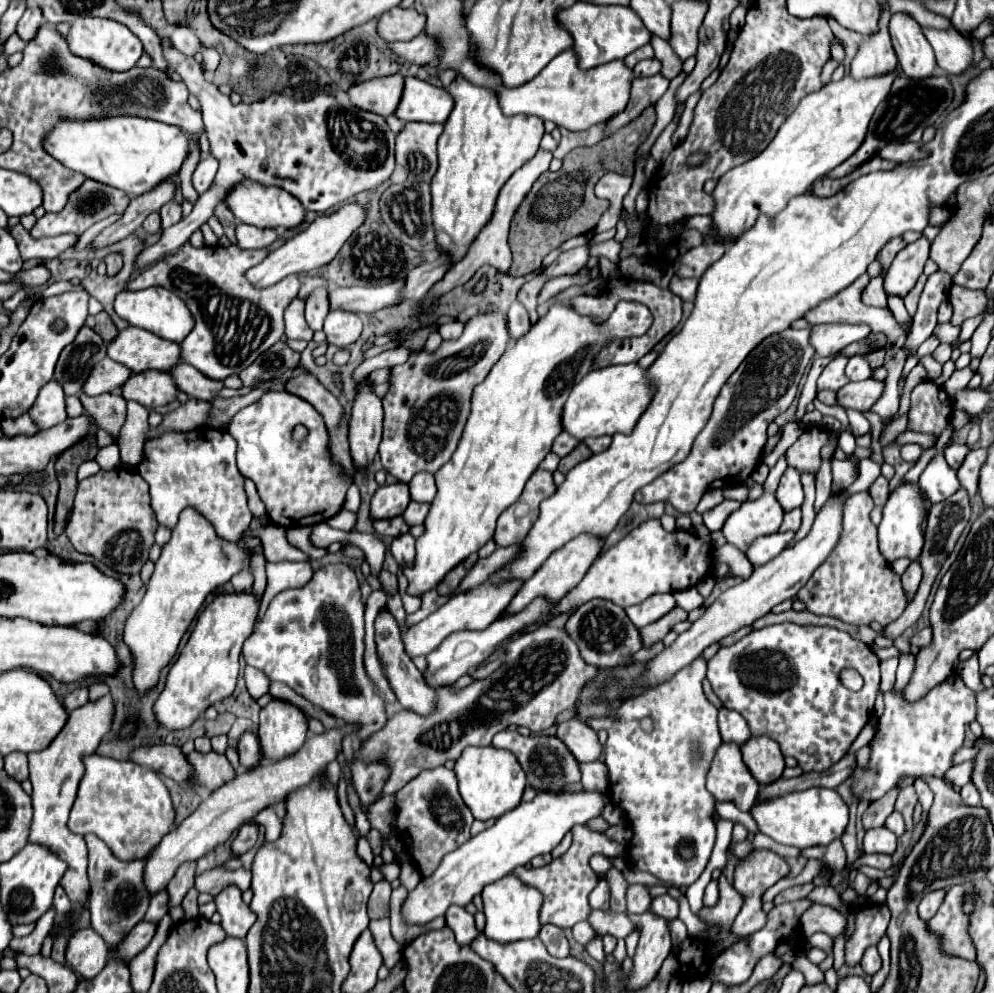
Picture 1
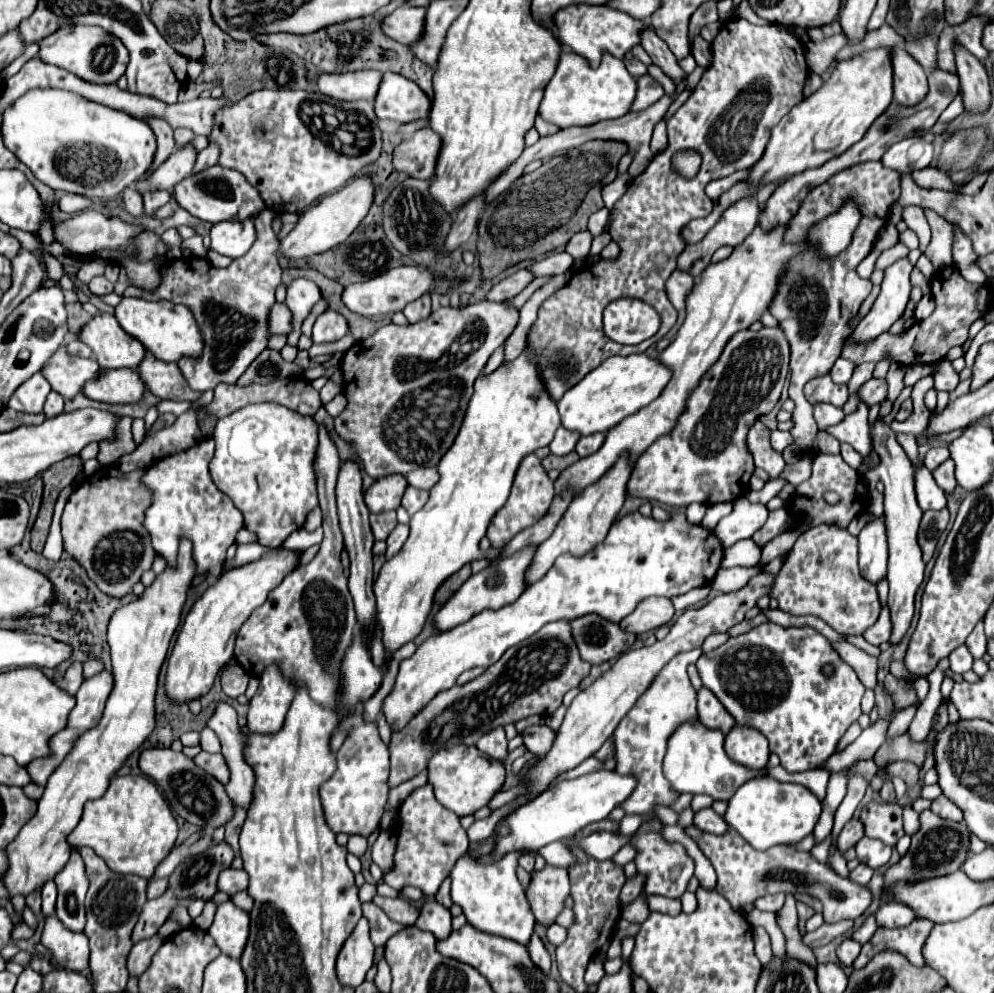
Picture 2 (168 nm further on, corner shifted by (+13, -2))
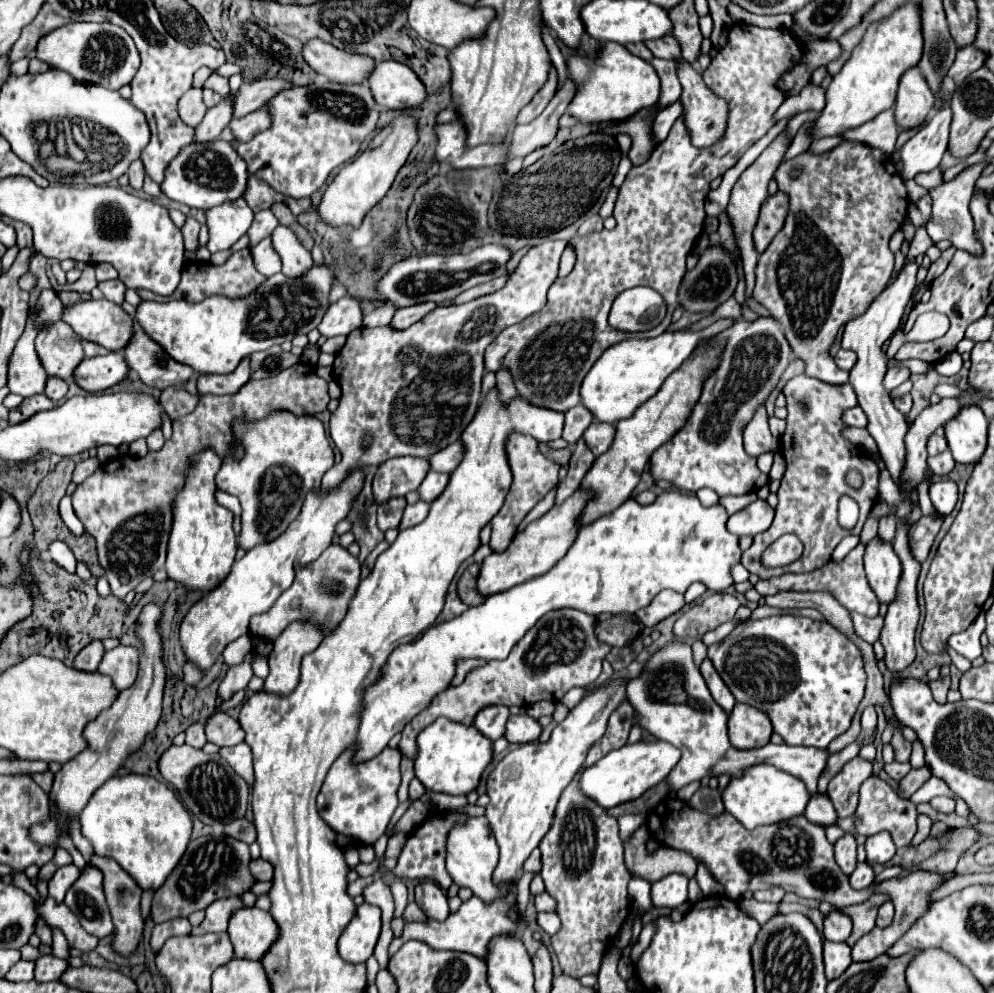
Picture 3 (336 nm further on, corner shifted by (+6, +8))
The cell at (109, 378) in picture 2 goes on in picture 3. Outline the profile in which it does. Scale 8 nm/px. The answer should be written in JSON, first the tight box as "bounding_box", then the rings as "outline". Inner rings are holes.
{"bounding_box":[75,352,129,392],"outline":[[[109,352],[107,356],[85,358],[75,374],[75,382],[87,392],[103,392],[129,376],[129,366],[123,354]]]}

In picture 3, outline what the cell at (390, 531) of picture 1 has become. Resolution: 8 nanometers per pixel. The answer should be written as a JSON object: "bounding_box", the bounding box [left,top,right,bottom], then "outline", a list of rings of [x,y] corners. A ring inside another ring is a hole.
{"bounding_box":[377,498,405,530],"outline":[[[393,498],[387,500],[385,504],[379,504],[377,508],[377,526],[379,530],[389,530],[389,528],[397,528],[397,524],[401,522],[403,516],[403,508],[405,508],[405,498]]]}

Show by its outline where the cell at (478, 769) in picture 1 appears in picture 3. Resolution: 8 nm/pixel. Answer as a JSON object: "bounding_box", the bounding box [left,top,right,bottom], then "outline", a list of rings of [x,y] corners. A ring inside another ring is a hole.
{"bounding_box":[415,720,493,796],"outline":[[[435,720],[417,736],[417,744],[419,754],[415,760],[415,776],[427,790],[433,792],[467,796],[479,786],[485,768],[493,762],[493,742],[475,726],[465,728],[463,724],[453,724],[451,720]]]}

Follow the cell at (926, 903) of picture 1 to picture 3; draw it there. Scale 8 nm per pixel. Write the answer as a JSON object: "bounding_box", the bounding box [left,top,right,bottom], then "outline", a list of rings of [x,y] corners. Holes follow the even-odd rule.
{"bounding_box":[877,902,895,928],"outline":[[[885,902],[881,904],[879,908],[879,916],[877,916],[877,926],[879,928],[885,928],[893,922],[893,914],[895,914],[895,908],[893,908],[893,902]]]}

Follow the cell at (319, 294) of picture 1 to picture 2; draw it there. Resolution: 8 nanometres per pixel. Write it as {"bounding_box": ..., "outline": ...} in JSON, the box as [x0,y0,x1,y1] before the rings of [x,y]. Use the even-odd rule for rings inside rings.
{"bounding_box":[286,278,320,346],"outline":[[[296,278],[288,284],[286,290],[286,306],[292,310],[294,314],[294,332],[288,336],[288,344],[296,346],[298,338],[300,338],[300,326],[302,320],[310,314],[312,306],[320,300],[320,290],[314,282],[306,280],[306,278]]]}

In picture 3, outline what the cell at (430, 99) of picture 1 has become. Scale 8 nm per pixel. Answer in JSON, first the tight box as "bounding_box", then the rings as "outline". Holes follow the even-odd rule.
{"bounding_box":[369,62,427,110],"outline":[[[379,62],[369,78],[369,88],[377,104],[387,110],[417,108],[427,98],[419,76],[401,62]]]}

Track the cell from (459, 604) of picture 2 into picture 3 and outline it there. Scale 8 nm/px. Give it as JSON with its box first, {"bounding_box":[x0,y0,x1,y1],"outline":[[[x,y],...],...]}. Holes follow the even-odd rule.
{"bounding_box":[477,490,589,598],"outline":[[[577,490],[573,498],[565,500],[565,504],[551,508],[545,516],[531,522],[523,532],[515,534],[515,538],[507,550],[489,554],[481,564],[481,572],[477,578],[477,592],[483,598],[487,598],[487,596],[505,592],[513,586],[519,586],[523,582],[529,582],[529,580],[549,572],[555,566],[555,562],[561,558],[561,554],[565,554],[571,548],[571,544],[577,536],[575,520],[581,514],[587,498],[589,496],[583,490]]]}

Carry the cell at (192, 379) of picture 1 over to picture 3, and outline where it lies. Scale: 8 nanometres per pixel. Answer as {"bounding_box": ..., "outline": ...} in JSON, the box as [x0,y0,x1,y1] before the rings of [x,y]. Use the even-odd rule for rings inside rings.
{"bounding_box":[125,322,193,390],"outline":[[[137,322],[133,340],[129,342],[129,348],[125,348],[125,360],[129,368],[139,374],[141,382],[161,390],[169,386],[183,386],[193,376],[193,368],[167,356],[167,352],[151,340]]]}

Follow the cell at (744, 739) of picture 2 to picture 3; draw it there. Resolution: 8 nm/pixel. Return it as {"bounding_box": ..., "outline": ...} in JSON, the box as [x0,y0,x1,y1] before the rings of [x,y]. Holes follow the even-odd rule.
{"bounding_box":[729,704,773,750],"outline":[[[737,704],[729,714],[729,740],[739,750],[761,748],[769,744],[771,734],[773,728],[769,718],[753,706]]]}

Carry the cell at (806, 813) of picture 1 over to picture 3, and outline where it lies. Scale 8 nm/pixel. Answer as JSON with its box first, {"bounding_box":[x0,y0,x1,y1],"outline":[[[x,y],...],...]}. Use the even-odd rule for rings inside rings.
{"bounding_box":[723,764,811,830],"outline":[[[767,764],[747,768],[745,776],[731,780],[729,786],[723,790],[725,810],[729,814],[733,814],[747,830],[777,824],[781,820],[789,820],[795,816],[803,816],[809,798],[811,798],[811,794],[805,788],[805,782],[801,778],[795,778],[795,776],[781,772]]]}

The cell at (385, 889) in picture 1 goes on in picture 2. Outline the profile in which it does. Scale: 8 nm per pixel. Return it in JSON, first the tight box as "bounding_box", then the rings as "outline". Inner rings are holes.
{"bounding_box":[362,902,398,946],"outline":[[[372,902],[362,904],[362,912],[366,918],[370,918],[370,934],[372,934],[374,946],[384,946],[386,940],[398,932],[396,922],[392,922],[376,904]]]}

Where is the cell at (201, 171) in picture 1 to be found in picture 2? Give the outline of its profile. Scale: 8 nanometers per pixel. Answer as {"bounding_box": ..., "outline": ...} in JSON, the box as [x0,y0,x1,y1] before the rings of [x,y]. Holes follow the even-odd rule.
{"bounding_box":[194,144,220,172],"outline":[[[212,144],[208,148],[204,148],[202,152],[198,152],[198,160],[196,160],[194,172],[200,172],[204,168],[210,168],[210,166],[218,164],[218,154],[220,154],[218,146],[212,146]]]}

